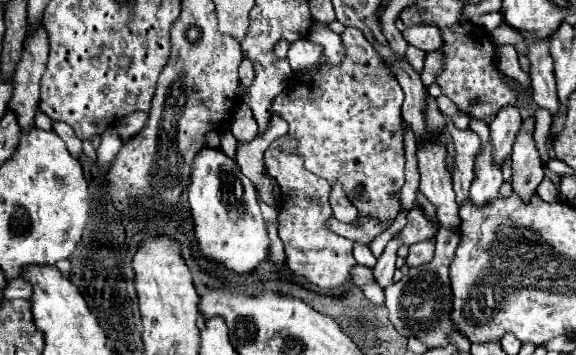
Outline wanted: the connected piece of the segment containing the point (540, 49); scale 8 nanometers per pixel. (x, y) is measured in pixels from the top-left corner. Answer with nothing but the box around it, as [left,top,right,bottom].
[528,39,560,115]

